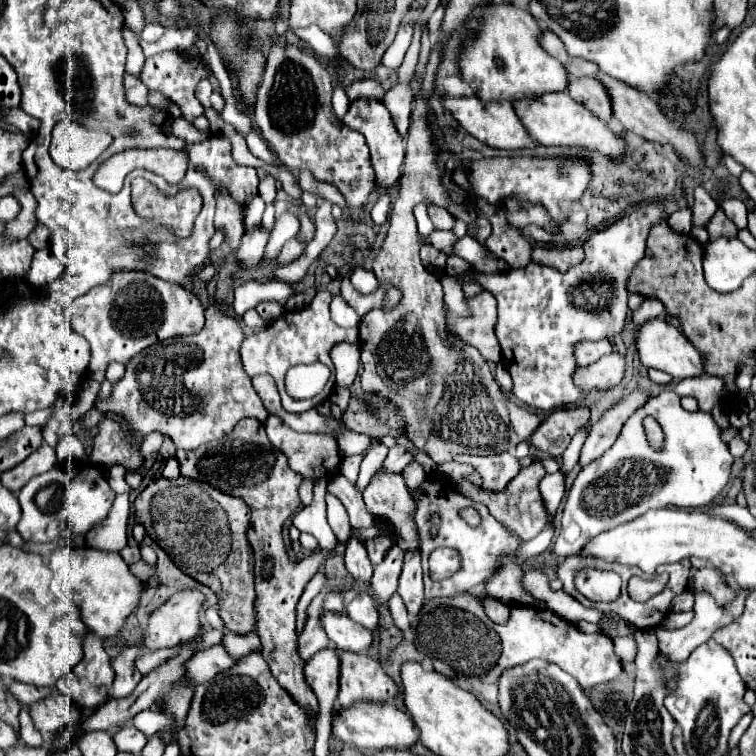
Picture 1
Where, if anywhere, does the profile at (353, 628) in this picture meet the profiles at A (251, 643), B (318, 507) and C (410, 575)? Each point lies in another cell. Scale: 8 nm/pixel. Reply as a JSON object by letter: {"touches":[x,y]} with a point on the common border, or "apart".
{"A":"apart","B":"apart","C":"apart"}

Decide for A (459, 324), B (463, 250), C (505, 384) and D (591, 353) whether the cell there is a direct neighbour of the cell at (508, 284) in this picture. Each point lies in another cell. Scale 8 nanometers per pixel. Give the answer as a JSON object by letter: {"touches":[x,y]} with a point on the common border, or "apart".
{"A":{"touches":[496,322]},"B":{"touches":[492,273]},"C":{"touches":[510,375]},"D":{"touches":[584,340]}}

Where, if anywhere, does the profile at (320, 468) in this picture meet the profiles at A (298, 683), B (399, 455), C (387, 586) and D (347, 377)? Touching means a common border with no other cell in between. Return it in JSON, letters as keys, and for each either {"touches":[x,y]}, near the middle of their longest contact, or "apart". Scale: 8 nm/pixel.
{"A":{"touches":[281,452]},"B":"apart","C":"apart","D":"apart"}

